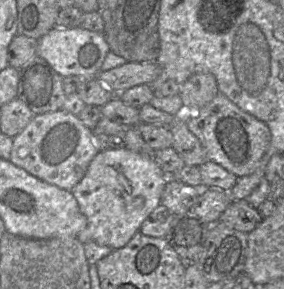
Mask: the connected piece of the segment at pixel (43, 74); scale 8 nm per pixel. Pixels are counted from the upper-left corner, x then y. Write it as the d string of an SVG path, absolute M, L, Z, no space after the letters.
M35 55L19 69L17 98L35 115L58 111L66 98L63 77L43 58Z

